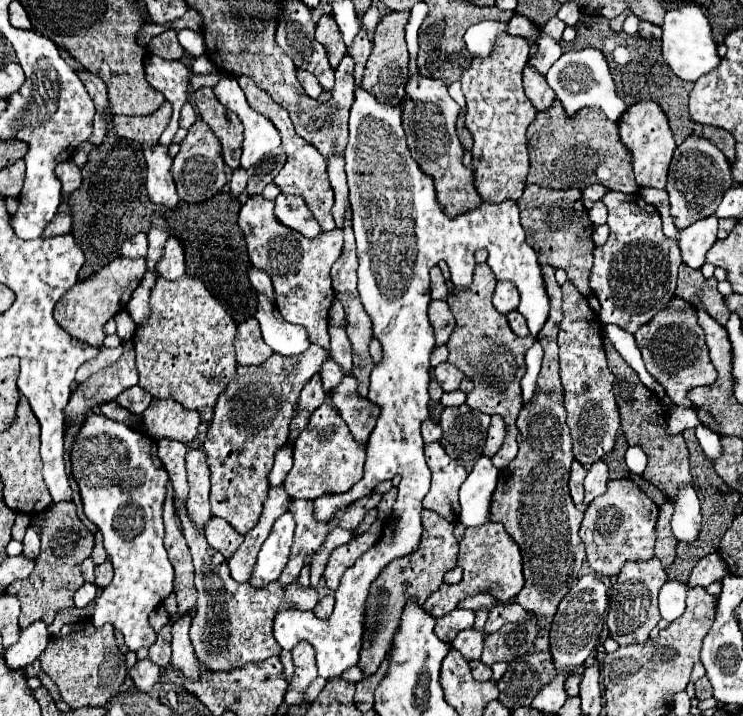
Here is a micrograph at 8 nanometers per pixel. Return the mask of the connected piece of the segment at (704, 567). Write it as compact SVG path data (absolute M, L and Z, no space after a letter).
M713 553L713 555L703 557L703 559L695 565L695 569L693 569L687 585L689 585L689 587L709 587L713 581L719 581L719 579L723 579L725 575L727 575L727 565L725 565L725 561L723 561L717 553Z

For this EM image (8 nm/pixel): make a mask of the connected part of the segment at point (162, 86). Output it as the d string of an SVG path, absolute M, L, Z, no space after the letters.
M147 55L145 63L145 73L147 73L147 83L151 83L153 89L165 95L165 99L173 105L173 117L159 137L161 145L171 145L173 135L177 133L179 125L179 111L187 101L187 89L189 89L189 67L183 65L181 61L165 61L157 55Z

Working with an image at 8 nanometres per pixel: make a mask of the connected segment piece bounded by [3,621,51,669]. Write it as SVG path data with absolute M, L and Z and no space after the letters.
M35 621L33 625L21 629L19 641L11 645L11 649L5 649L5 663L9 669L23 669L29 663L33 663L47 647L51 635L47 633L47 625L43 621Z

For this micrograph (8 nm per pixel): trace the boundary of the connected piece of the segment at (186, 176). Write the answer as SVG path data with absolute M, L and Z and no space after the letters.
M197 119L195 125L189 129L187 137L181 141L181 151L173 159L171 175L177 185L179 199L185 203L207 201L213 195L217 195L223 189L223 185L227 183L227 167L221 157L221 145L205 121Z

